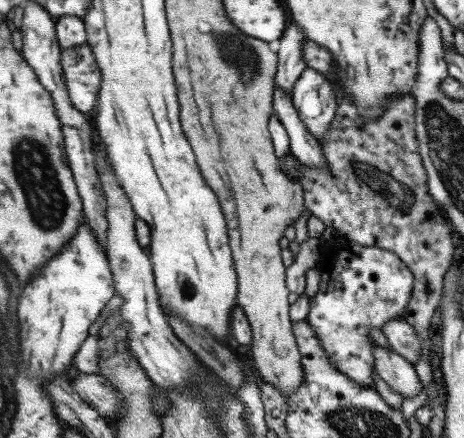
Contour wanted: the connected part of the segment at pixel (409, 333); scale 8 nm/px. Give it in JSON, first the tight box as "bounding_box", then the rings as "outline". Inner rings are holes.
{"bounding_box":[382,319,422,366],"outline":[[[392,319],[384,325],[382,332],[391,348],[415,366],[422,357],[422,340],[412,324],[403,319]]]}

